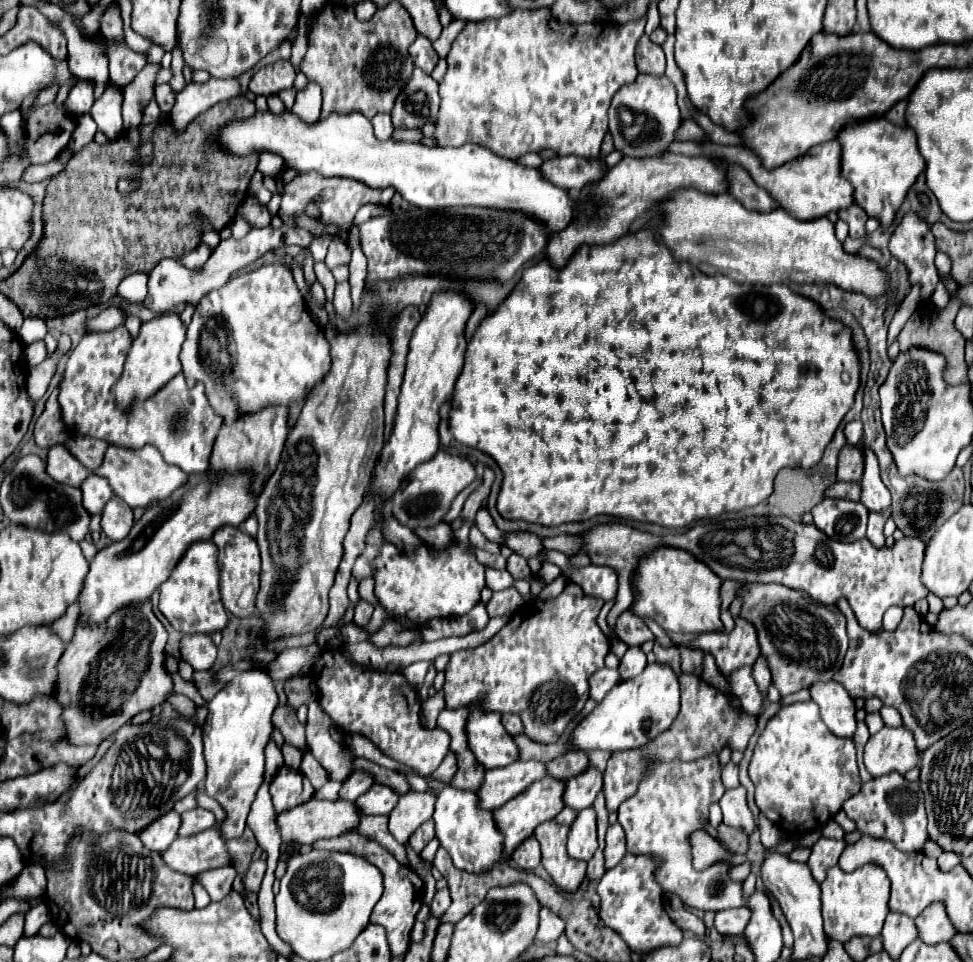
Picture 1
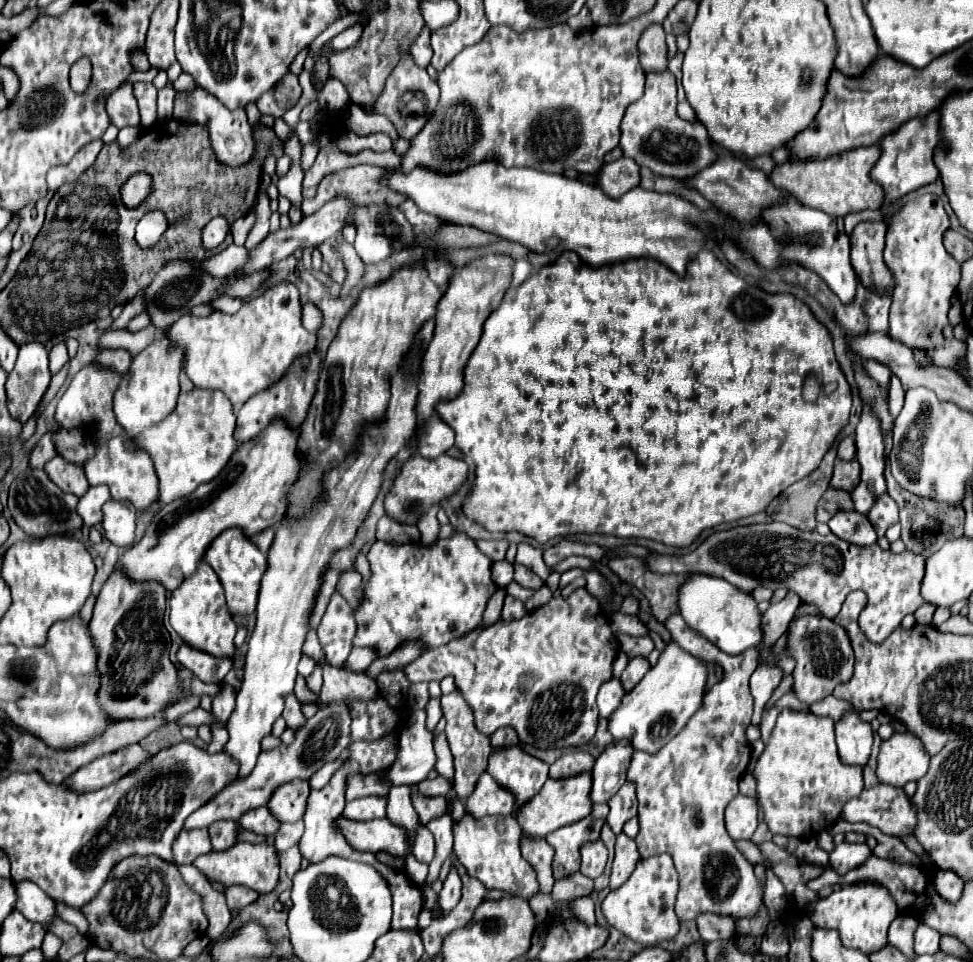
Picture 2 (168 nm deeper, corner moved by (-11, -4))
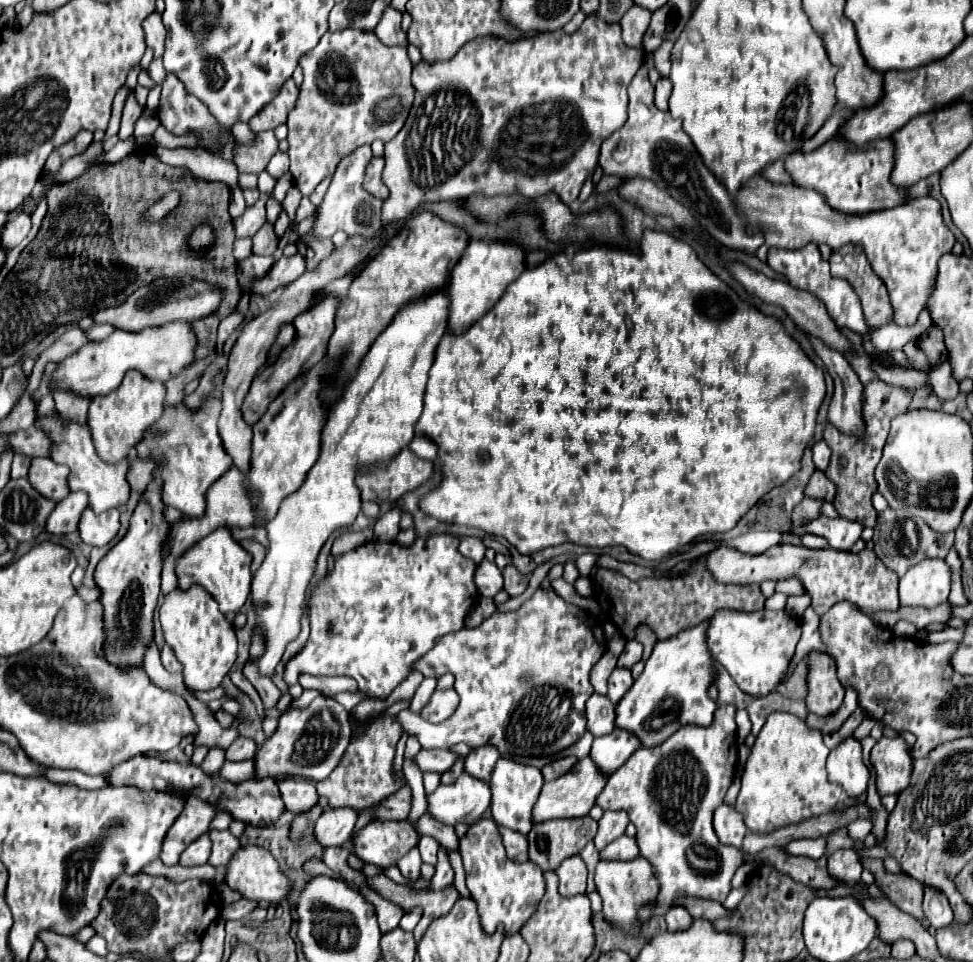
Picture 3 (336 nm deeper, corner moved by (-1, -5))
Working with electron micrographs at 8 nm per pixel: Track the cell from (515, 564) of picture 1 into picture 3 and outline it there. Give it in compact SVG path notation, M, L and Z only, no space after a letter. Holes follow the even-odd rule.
M507 565L503 569L503 579L505 579L505 591L511 595L511 597L517 597L521 595L525 589L527 589L527 583L529 583L529 577L519 573L513 565Z

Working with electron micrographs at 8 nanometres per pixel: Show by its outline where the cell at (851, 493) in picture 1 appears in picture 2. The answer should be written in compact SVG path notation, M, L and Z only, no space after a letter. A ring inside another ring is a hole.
M831 488L823 494L819 506L817 506L817 522L827 522L831 518L831 514L835 514L837 510L851 510L851 494L843 492L843 490L833 490Z

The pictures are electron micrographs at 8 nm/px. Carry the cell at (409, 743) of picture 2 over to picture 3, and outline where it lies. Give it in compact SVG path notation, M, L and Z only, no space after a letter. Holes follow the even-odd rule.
M421 749L419 755L415 757L419 769L425 771L437 771L437 773L445 773L455 761L459 759L457 753L453 751L441 751L441 749Z

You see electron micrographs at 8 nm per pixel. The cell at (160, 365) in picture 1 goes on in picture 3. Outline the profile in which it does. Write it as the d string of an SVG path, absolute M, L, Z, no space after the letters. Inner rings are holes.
M129 371L123 383L105 397L93 397L87 411L87 425L91 431L93 445L105 463L117 463L125 459L131 449L141 443L145 431L155 425L165 409L165 385L151 381L137 371Z

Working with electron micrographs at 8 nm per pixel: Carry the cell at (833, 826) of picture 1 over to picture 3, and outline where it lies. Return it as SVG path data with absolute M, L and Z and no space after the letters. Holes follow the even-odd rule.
M861 858L864 869L868 869L875 875L877 887L885 893L887 899L891 899L901 911L915 917L923 929L929 929L929 923L925 921L925 913L921 909L923 901L923 887L919 881L915 881L909 875L891 875L885 871L883 861L879 859Z

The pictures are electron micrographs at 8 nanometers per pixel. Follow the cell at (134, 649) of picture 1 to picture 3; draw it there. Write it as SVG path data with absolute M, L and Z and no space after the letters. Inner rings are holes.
M155 473L149 489L145 489L133 511L129 531L95 569L95 581L101 589L101 603L105 609L105 655L113 665L141 665L143 653L153 639L153 611L161 583L161 545L165 545L165 533L169 533L169 523L163 517L163 509L161 477Z

